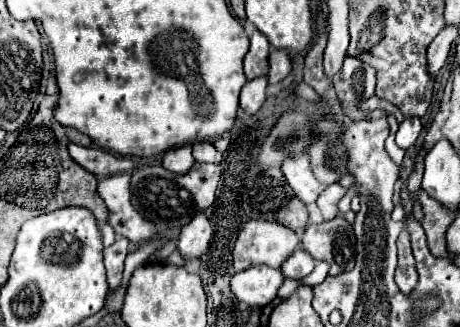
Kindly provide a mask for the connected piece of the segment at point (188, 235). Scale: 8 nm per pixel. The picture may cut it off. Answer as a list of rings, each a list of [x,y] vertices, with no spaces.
[[[197,213],[195,219],[183,227],[177,249],[181,253],[181,257],[185,261],[191,259],[199,259],[207,249],[209,249],[209,241],[211,241],[211,223],[205,217],[205,213]]]

